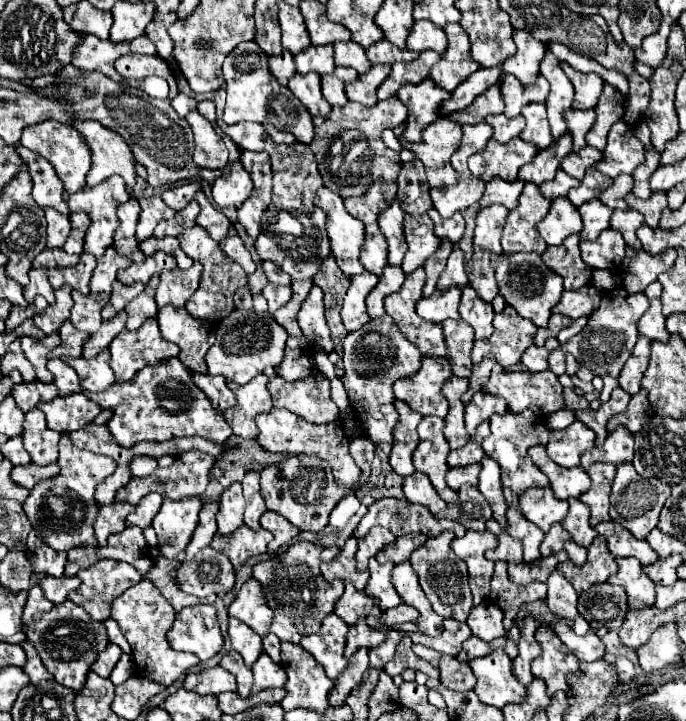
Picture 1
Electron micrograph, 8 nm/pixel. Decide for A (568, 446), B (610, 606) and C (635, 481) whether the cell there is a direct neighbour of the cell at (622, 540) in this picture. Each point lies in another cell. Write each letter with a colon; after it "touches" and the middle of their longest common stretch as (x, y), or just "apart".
A: apart
B: apart
C: touches (627, 529)

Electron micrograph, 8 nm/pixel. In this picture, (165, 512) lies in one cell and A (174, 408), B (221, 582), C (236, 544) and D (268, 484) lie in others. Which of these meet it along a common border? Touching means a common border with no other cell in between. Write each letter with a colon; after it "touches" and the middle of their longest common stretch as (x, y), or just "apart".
A: apart
B: touches (194, 530)
C: apart
D: apart

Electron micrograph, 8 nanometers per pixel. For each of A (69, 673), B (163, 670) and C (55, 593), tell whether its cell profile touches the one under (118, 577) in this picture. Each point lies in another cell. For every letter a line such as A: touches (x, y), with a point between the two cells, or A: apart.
A: touches (84, 610)
B: touches (120, 595)
C: touches (76, 587)

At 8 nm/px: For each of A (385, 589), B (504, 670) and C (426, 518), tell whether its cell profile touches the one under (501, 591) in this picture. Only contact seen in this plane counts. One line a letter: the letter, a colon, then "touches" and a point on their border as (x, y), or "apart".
A: apart
B: apart
C: apart

